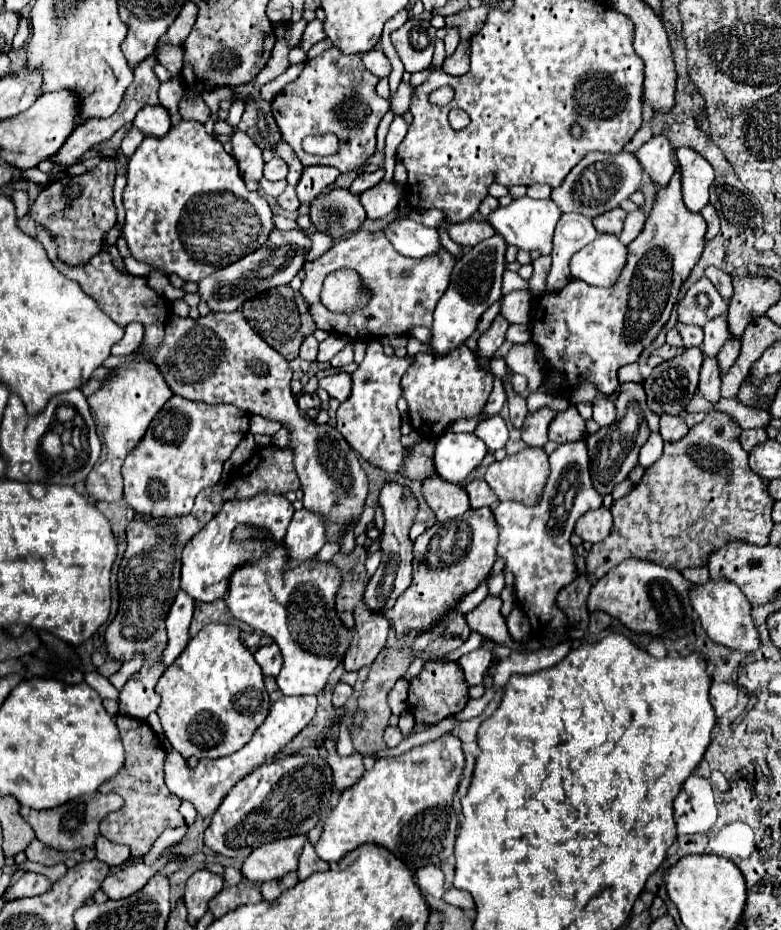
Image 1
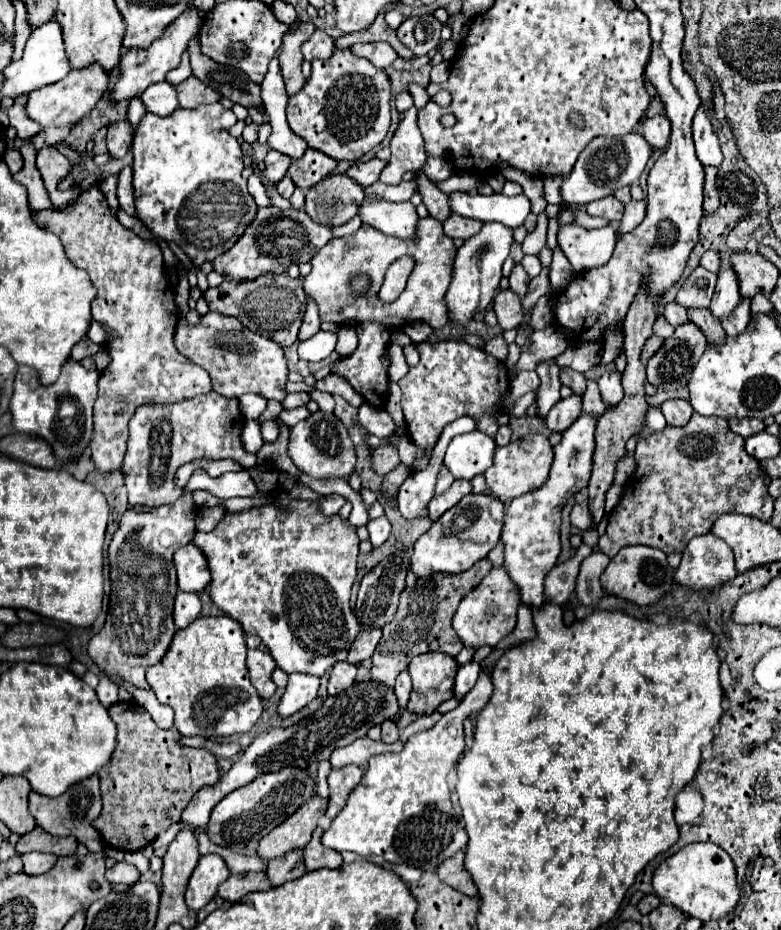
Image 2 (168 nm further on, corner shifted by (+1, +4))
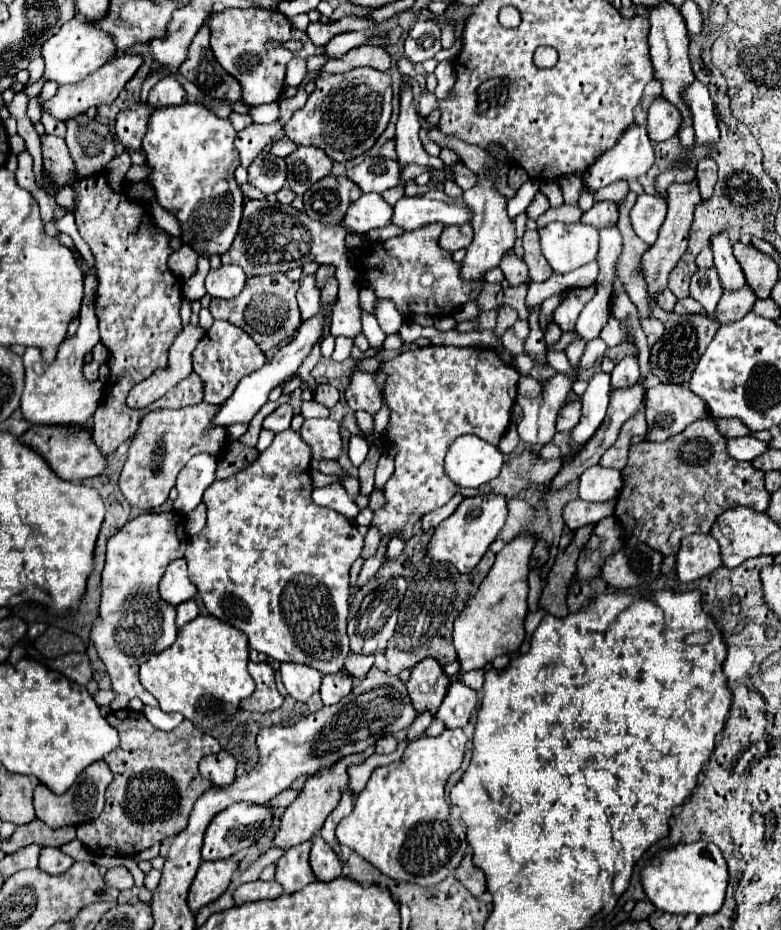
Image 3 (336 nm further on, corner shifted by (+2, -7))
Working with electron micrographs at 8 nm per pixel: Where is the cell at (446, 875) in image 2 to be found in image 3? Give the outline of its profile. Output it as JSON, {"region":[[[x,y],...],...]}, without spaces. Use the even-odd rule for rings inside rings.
{"region":[[[466,853],[466,857],[456,869],[456,875],[458,875],[458,881],[462,881],[472,895],[480,897],[486,891],[486,875],[482,869],[478,869],[472,863],[472,853]]]}

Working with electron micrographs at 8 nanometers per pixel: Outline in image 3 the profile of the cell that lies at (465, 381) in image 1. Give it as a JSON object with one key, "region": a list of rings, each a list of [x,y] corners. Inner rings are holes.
{"region":[[[430,345],[430,347],[402,351],[394,359],[380,363],[378,371],[374,373],[356,371],[352,375],[352,381],[344,393],[352,411],[364,409],[370,415],[376,415],[384,405],[390,409],[390,421],[384,433],[384,441],[396,447],[394,473],[382,489],[386,503],[374,511],[374,519],[372,519],[372,525],[380,531],[382,537],[400,537],[404,541],[412,539],[414,525],[426,513],[446,505],[448,499],[456,493],[458,489],[456,483],[444,473],[444,457],[456,437],[474,433],[480,439],[492,445],[498,445],[500,437],[506,433],[512,419],[512,405],[516,399],[518,379],[520,379],[520,373],[516,371],[516,367],[504,363],[494,349],[452,347],[452,345],[448,347]],[[376,373],[386,375],[386,381],[382,387],[376,383]]]}

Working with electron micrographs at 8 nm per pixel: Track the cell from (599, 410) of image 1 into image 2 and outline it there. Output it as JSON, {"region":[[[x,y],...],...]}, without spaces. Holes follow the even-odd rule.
{"region":[[[609,366],[603,372],[603,376],[599,378],[599,392],[601,392],[601,400],[607,408],[613,408],[623,398],[621,374],[615,370],[615,366]]]}

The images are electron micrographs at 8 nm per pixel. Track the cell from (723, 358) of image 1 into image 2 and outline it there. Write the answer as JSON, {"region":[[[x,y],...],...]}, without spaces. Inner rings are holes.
{"region":[[[741,300],[741,302],[737,304],[735,312],[731,314],[731,318],[727,318],[727,320],[721,322],[721,326],[723,326],[723,330],[725,330],[727,336],[739,336],[739,334],[743,334],[743,332],[747,330],[747,324],[749,324],[749,320],[751,320],[749,302],[751,302],[751,300]]]}

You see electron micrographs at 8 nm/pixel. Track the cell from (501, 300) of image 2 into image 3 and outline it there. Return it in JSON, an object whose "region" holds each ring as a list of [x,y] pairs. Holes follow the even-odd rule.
{"region":[[[528,283],[502,289],[502,291],[498,293],[498,303],[500,303],[500,305],[510,305],[510,307],[514,307],[514,309],[518,311],[518,315],[520,315],[522,319],[526,319],[526,317],[528,317],[528,309],[526,309],[526,305],[524,305],[526,291],[528,291]]]}

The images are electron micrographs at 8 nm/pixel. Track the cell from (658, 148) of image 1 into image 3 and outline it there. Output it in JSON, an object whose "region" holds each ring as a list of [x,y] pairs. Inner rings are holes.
{"region":[[[658,95],[648,111],[648,135],[652,141],[666,141],[678,133],[682,115],[676,105]]]}

